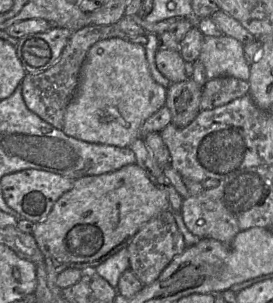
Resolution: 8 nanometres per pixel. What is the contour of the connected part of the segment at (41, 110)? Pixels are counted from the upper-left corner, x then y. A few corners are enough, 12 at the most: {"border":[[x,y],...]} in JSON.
{"border":[[113,25],[72,32],[59,60],[27,73],[26,106],[62,130],[89,49],[120,38],[147,43]]}

